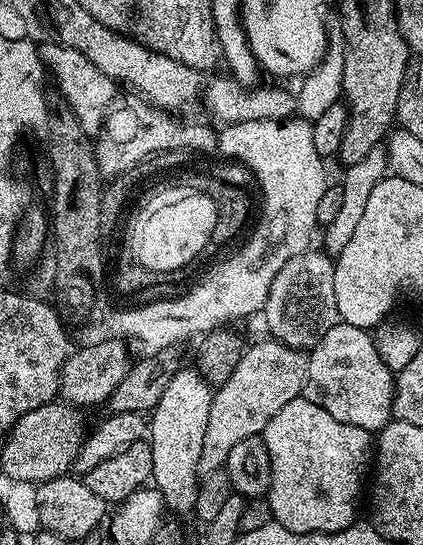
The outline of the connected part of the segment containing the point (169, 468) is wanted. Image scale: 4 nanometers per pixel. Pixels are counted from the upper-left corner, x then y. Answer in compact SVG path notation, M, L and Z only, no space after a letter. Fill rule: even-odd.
M180 369L165 385L161 401L149 415L149 442L153 449L154 490L163 494L168 508L190 512L195 505L195 494L199 488L201 472L201 449L205 445L205 425L209 425L212 388L197 370Z

